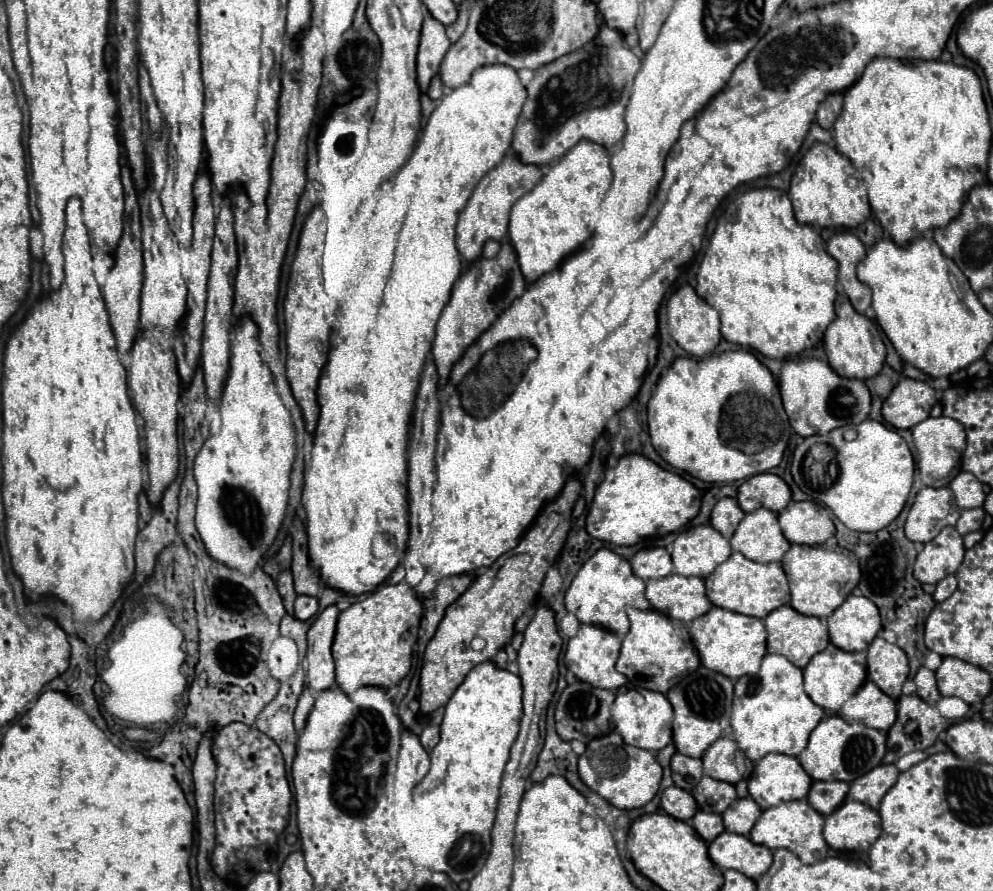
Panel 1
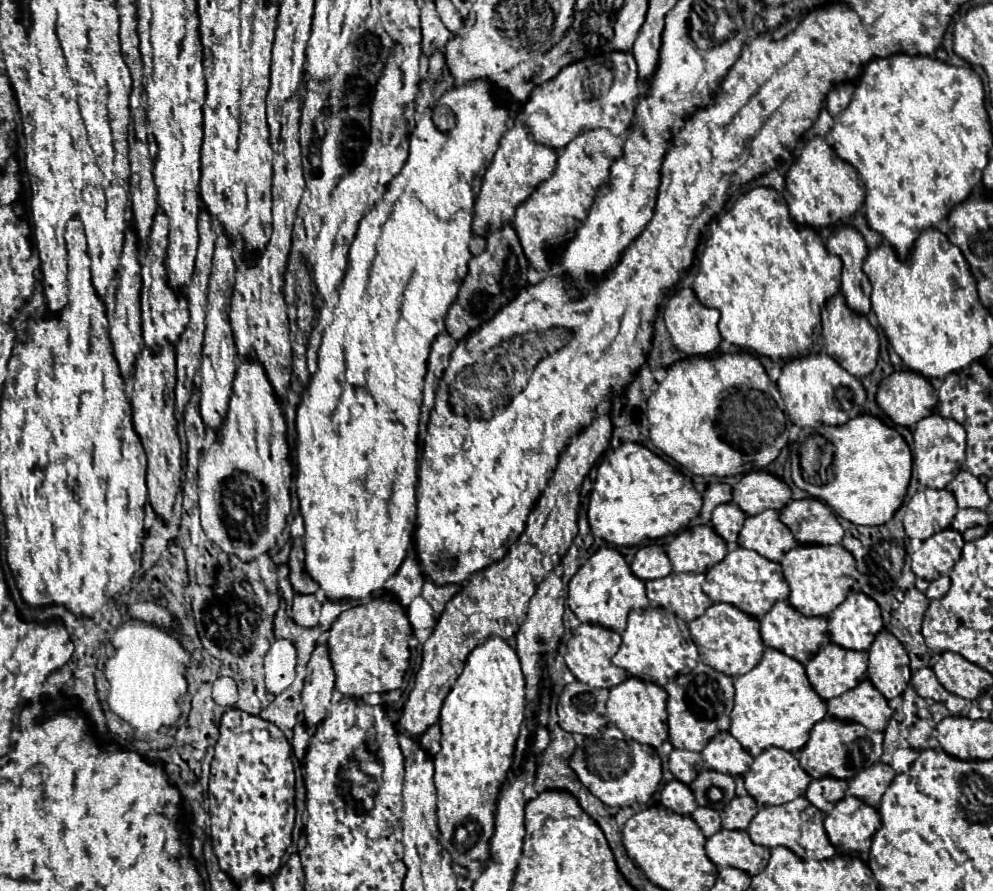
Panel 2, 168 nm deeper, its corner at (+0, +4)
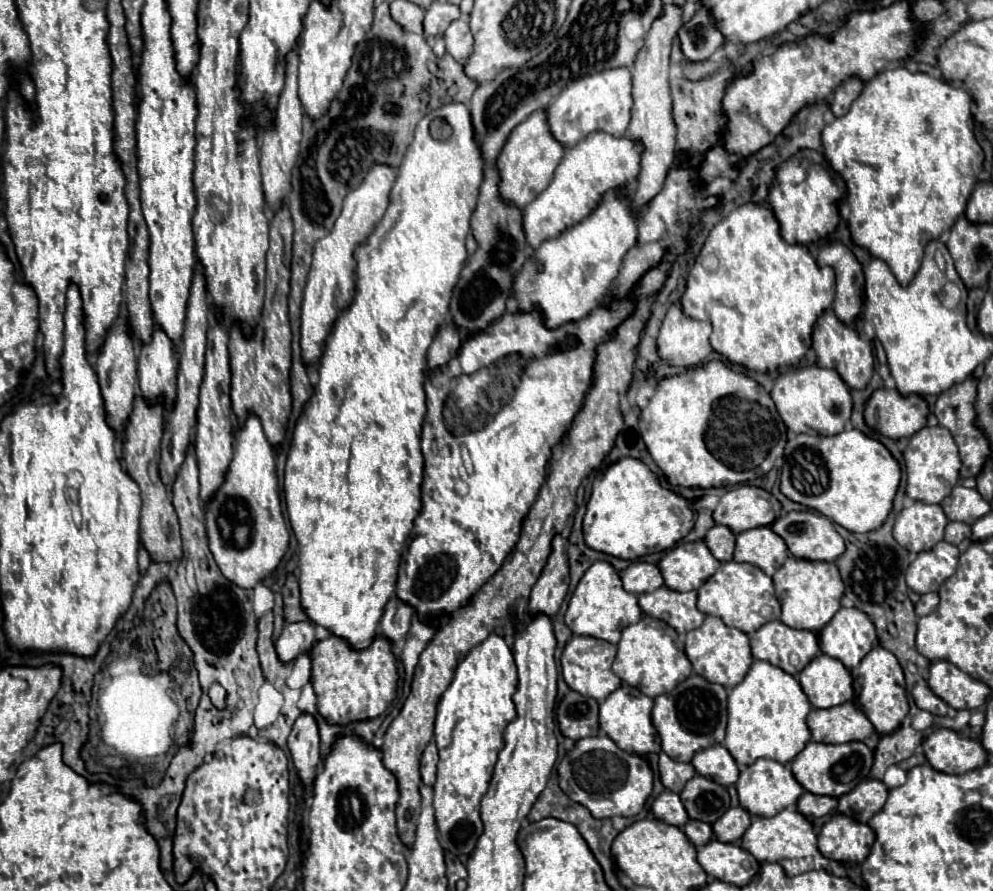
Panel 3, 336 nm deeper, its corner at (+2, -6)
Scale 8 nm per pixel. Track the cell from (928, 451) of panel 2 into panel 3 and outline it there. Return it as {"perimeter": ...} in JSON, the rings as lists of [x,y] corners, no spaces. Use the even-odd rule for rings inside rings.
{"perimeter":[[[924,427],[914,437],[910,437],[910,445],[904,451],[906,459],[906,475],[908,487],[906,493],[914,501],[922,503],[940,503],[944,497],[950,495],[950,489],[960,481],[960,455],[958,447],[952,439],[952,433],[946,427]]]}

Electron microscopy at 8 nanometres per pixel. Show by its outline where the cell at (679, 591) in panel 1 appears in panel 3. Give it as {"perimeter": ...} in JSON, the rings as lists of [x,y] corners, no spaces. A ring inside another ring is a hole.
{"perimeter":[[[660,587],[652,593],[638,595],[638,605],[646,615],[666,621],[680,635],[698,629],[706,619],[706,615],[696,607],[696,591],[682,593]]]}

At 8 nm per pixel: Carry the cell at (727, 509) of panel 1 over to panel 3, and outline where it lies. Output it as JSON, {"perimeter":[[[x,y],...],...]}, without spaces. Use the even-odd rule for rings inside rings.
{"perimeter":[[[714,525],[708,533],[706,533],[706,545],[712,551],[712,555],[718,561],[730,561],[732,553],[734,553],[734,545],[736,545],[736,535],[732,533],[730,527],[726,525]]]}

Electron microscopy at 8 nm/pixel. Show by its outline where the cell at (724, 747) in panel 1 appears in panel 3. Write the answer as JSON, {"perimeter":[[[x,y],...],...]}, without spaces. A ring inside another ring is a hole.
{"perimeter":[[[712,745],[710,749],[702,749],[694,755],[692,765],[696,767],[698,775],[710,777],[712,781],[718,781],[718,785],[732,785],[738,781],[738,765],[730,751],[724,745]]]}

